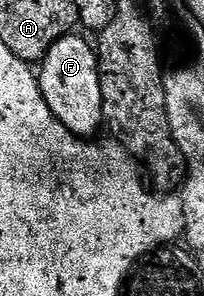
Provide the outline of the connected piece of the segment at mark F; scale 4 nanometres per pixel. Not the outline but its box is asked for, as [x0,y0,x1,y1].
[36,35,104,138]

